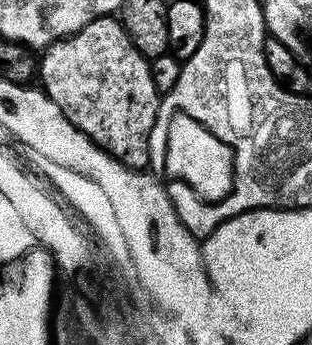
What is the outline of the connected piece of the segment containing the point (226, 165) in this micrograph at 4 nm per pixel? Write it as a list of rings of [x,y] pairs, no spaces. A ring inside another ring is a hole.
[[[168,116],[166,132],[162,136],[170,136],[168,168],[174,176],[175,186],[180,182],[188,182],[196,198],[209,200],[212,194],[222,192],[228,200],[228,184],[238,176],[238,154],[230,146],[224,148],[218,140],[214,140],[186,116]]]

